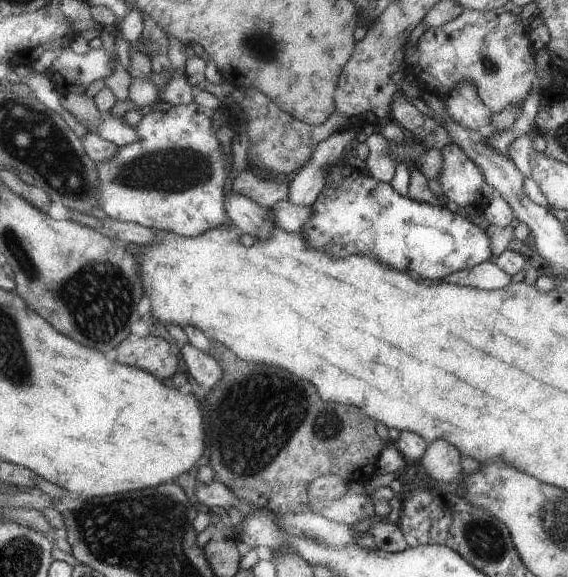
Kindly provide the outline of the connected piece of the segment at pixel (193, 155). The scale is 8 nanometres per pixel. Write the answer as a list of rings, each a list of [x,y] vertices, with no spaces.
[[[193,100],[187,104],[170,106],[166,110],[144,110],[136,127],[132,144],[118,148],[108,160],[97,165],[99,179],[99,207],[117,222],[139,223],[147,228],[164,230],[179,236],[192,237],[215,227],[228,226],[227,211],[224,211],[224,179],[227,159],[222,157],[223,147],[216,141],[210,119],[204,115],[203,106]]]

